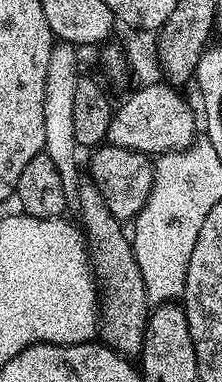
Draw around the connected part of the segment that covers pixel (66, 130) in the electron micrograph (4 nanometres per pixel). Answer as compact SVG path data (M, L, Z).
M57 41L50 52L50 64L46 67L46 104L42 110L42 124L46 124L46 140L44 141L44 153L54 160L54 168L58 168L58 176L62 179L62 196L65 197L65 209L72 214L78 214L81 210L81 201L79 199L80 180L82 170L76 167L76 153L78 147L74 140L74 91L78 88L78 80L81 78L81 71L76 71L80 66L80 58L77 47L71 42Z

